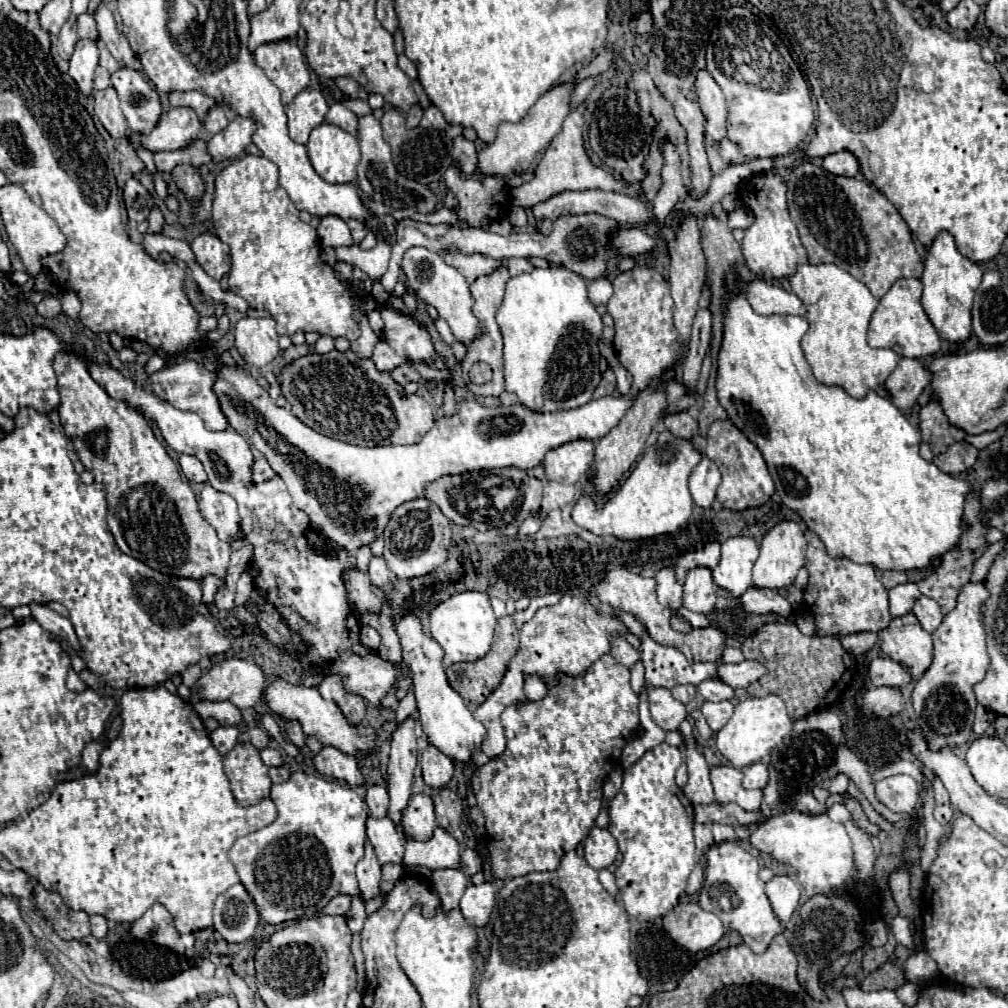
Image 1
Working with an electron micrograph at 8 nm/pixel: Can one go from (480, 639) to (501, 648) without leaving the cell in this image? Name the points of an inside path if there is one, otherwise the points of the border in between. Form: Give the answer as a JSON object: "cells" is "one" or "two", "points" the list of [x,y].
{"cells":"two","points":[[446,667],[449,667],[451,664],[474,662],[485,656],[490,650],[498,619]]}

